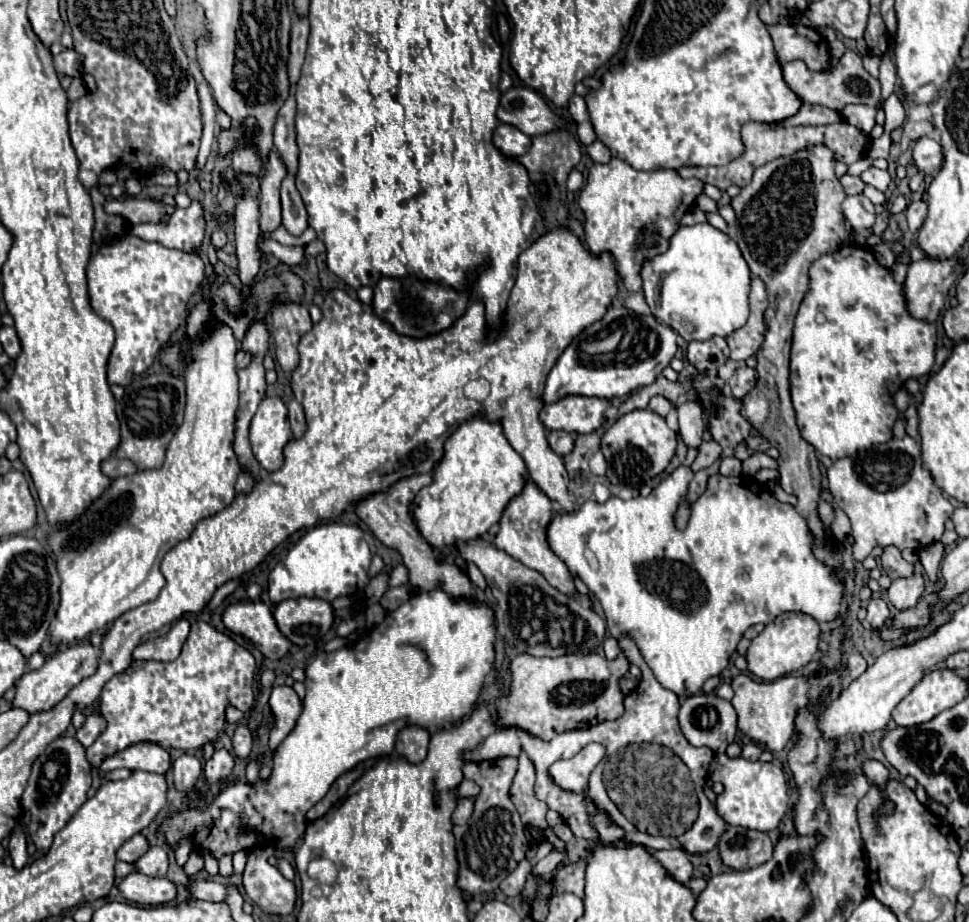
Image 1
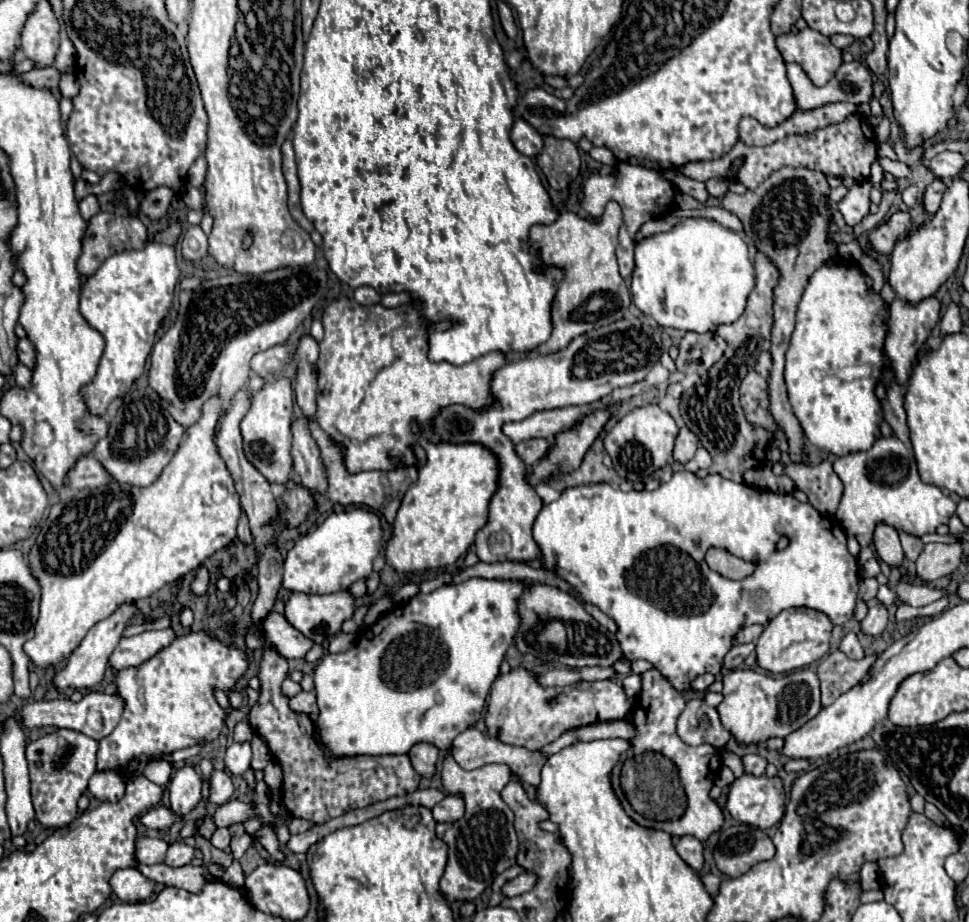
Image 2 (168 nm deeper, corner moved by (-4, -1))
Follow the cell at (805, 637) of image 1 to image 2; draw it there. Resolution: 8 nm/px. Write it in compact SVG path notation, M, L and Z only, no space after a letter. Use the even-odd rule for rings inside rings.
M804 608L784 610L774 620L770 620L770 624L764 628L764 632L756 642L758 666L772 674L784 674L796 668L804 668L820 660L824 654L828 654L830 632L832 632L832 622L822 612L804 610Z

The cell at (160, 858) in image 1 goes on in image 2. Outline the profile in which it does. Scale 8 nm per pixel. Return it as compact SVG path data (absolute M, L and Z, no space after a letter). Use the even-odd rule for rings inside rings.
M176 842L176 844L170 844L170 848L164 856L164 864L168 864L168 866L186 866L186 864L190 864L192 858L194 858L194 848L184 844L184 842Z

